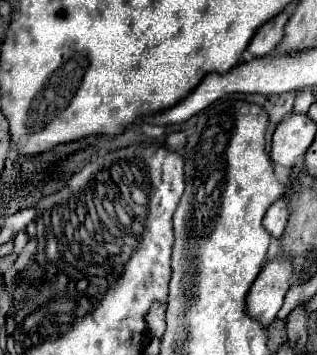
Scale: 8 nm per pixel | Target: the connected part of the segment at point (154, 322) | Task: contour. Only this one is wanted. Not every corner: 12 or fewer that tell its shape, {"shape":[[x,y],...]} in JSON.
{"shape":[[155,305],[147,315],[151,335],[163,337],[165,307]]}

